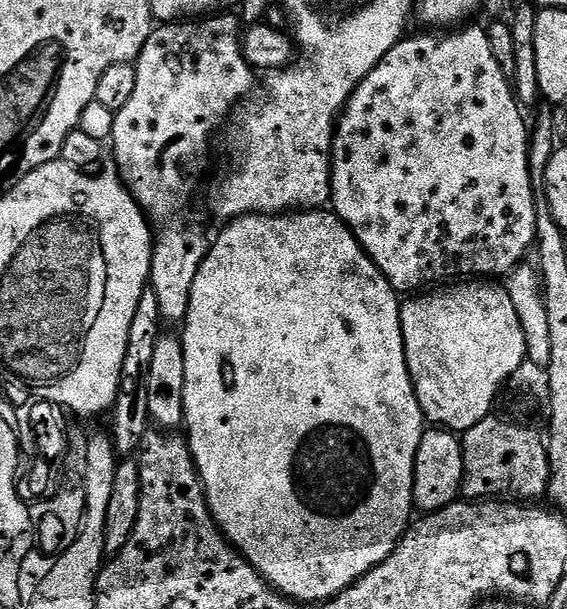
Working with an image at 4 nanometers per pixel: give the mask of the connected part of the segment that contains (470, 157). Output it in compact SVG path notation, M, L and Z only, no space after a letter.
M469 24L451 31L428 31L425 37L405 36L354 90L334 126L332 139L331 208L348 226L364 248L368 258L380 268L380 274L397 291L420 291L449 279L500 279L512 272L525 260L536 243L537 190L532 184L532 171L528 167L529 126L524 126L522 106L516 99L513 86L491 51L487 28Z

